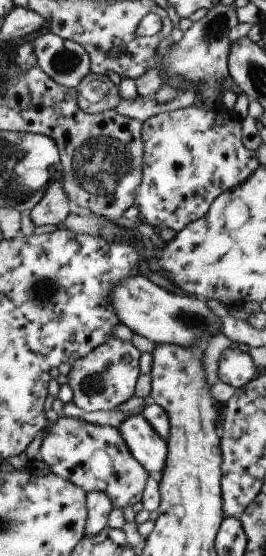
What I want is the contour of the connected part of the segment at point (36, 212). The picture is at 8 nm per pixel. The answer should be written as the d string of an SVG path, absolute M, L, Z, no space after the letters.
M64 179L57 184L51 184L47 194L43 196L41 202L29 212L29 216L36 226L51 224L56 226L63 223L75 209L69 198L69 194L63 188Z

